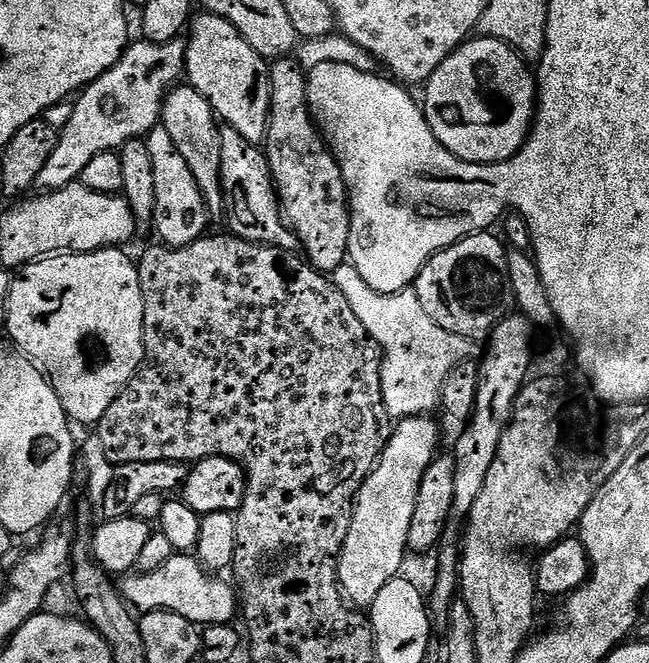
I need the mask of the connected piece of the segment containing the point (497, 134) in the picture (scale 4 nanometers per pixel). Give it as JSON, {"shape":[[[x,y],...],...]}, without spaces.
{"shape":[[[472,38],[451,52],[434,70],[432,77],[423,85],[424,117],[428,119],[434,138],[450,154],[471,164],[500,164],[514,158],[520,147],[528,140],[532,131],[532,121],[536,119],[538,80],[530,69],[529,61],[516,53],[506,42],[487,38]]]}

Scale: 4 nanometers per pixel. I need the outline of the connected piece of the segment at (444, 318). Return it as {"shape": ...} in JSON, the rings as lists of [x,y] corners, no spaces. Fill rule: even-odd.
{"shape":[[[488,232],[469,234],[463,240],[442,248],[426,262],[426,266],[416,276],[415,289],[418,302],[422,302],[426,314],[442,326],[442,330],[450,330],[450,334],[462,334],[462,338],[473,342],[487,337],[509,315],[513,303],[510,286],[510,270],[508,269],[508,253],[505,241],[499,235],[491,236]]]}

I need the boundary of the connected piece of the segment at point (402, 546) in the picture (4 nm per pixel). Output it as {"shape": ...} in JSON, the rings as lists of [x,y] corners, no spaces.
{"shape":[[[431,415],[427,416],[411,416],[405,420],[399,421],[393,427],[392,437],[388,439],[388,445],[385,446],[384,452],[372,472],[364,480],[364,484],[360,488],[355,501],[352,505],[352,521],[350,522],[350,530],[346,534],[346,542],[340,551],[340,565],[338,566],[338,574],[340,575],[340,591],[344,593],[349,604],[357,610],[371,609],[373,602],[376,601],[376,596],[382,590],[382,586],[386,586],[390,581],[397,579],[401,575],[400,567],[404,564],[404,556],[409,555],[408,550],[408,535],[410,534],[410,518],[414,518],[414,502],[418,498],[418,486],[422,486],[422,474],[426,474],[426,470],[430,466],[430,462],[436,459],[438,449],[436,447],[440,444],[440,428],[432,421]]]}

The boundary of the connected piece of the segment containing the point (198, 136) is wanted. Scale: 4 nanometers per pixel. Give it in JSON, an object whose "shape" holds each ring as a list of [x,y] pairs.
{"shape":[[[177,86],[168,93],[164,100],[162,126],[174,138],[174,146],[178,146],[178,154],[186,158],[186,166],[190,166],[190,174],[204,195],[204,203],[213,217],[223,217],[226,212],[224,191],[220,185],[220,128],[218,117],[212,111],[210,102],[198,94],[191,86]]]}

